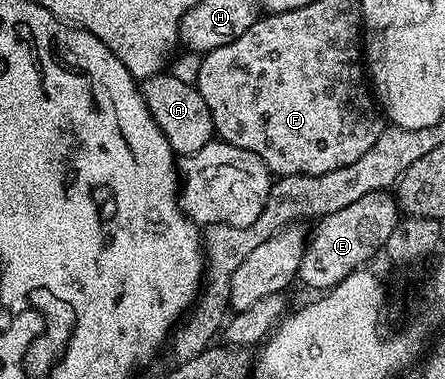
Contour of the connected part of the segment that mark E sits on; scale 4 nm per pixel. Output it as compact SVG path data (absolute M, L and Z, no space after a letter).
M389 191L367 193L367 197L359 197L347 209L339 209L339 213L322 215L316 220L317 227L308 236L305 252L297 269L297 279L307 286L314 287L317 293L324 293L330 287L339 285L353 271L362 270L384 248L387 237L391 237L391 229L395 229L399 218L396 198Z

